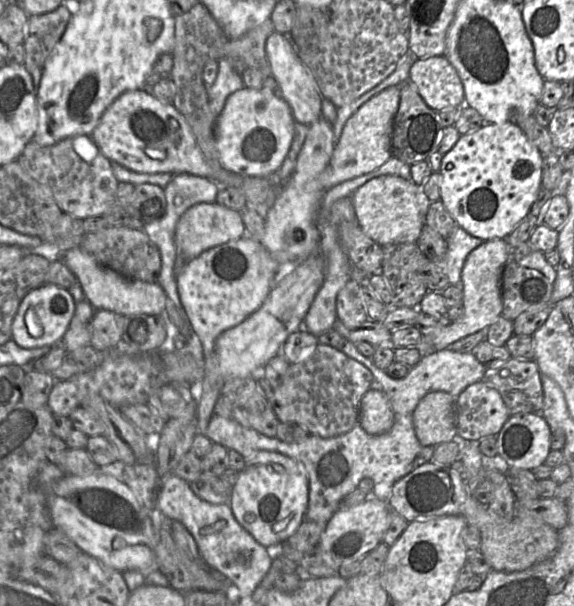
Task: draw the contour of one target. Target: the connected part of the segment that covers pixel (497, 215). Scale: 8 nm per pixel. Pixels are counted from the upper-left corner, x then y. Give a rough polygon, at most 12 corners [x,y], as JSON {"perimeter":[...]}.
{"perimeter":[[512,122],[443,154],[440,201],[470,235],[506,239],[543,156]]}

